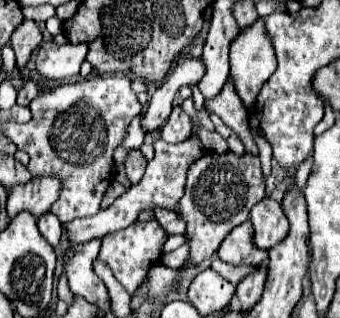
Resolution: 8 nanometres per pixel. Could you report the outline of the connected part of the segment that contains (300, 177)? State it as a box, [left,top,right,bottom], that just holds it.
[294,159,312,191]

